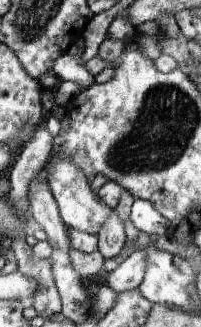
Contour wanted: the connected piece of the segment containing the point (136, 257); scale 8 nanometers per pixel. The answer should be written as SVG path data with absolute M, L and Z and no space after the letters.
M147 248L133 252L119 264L117 270L108 272L106 285L116 293L138 288L144 281L145 268L147 268Z

